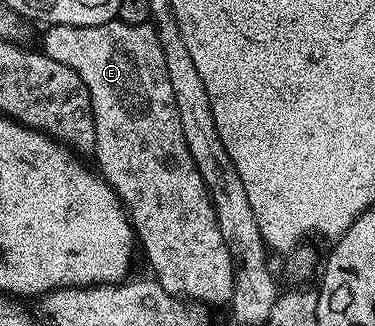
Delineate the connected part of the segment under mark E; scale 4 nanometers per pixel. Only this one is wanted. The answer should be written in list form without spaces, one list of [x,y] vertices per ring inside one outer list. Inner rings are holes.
[[[116,19],[100,25],[52,25],[42,31],[42,53],[77,71],[89,91],[95,120],[94,164],[103,180],[111,184],[111,189],[122,201],[127,217],[135,228],[142,256],[143,253],[147,256],[155,272],[152,273],[154,280],[165,287],[169,296],[191,303],[207,306],[230,302],[237,262],[221,235],[215,208],[189,155],[189,147],[185,147],[181,119],[174,104],[151,106],[151,81],[162,82],[165,77],[163,51],[154,24],[130,25]]]

